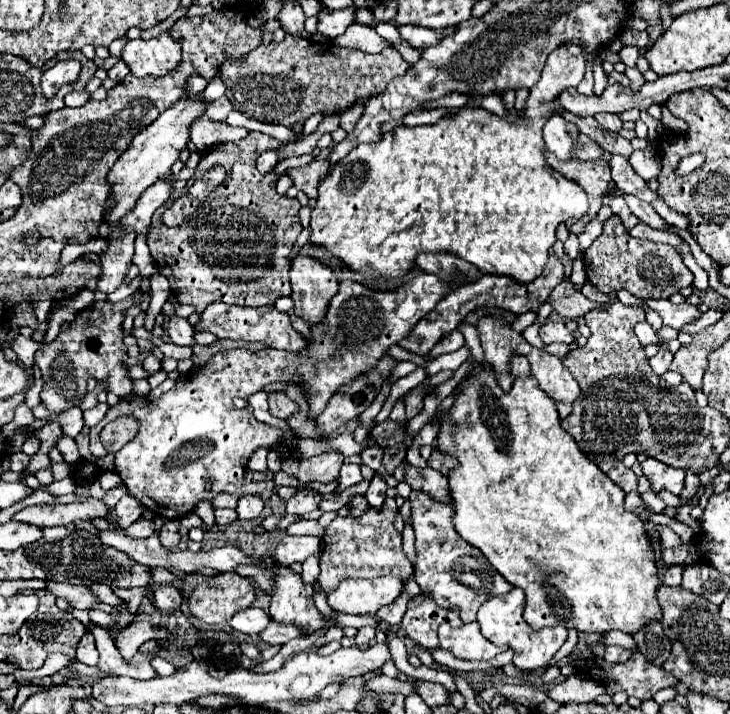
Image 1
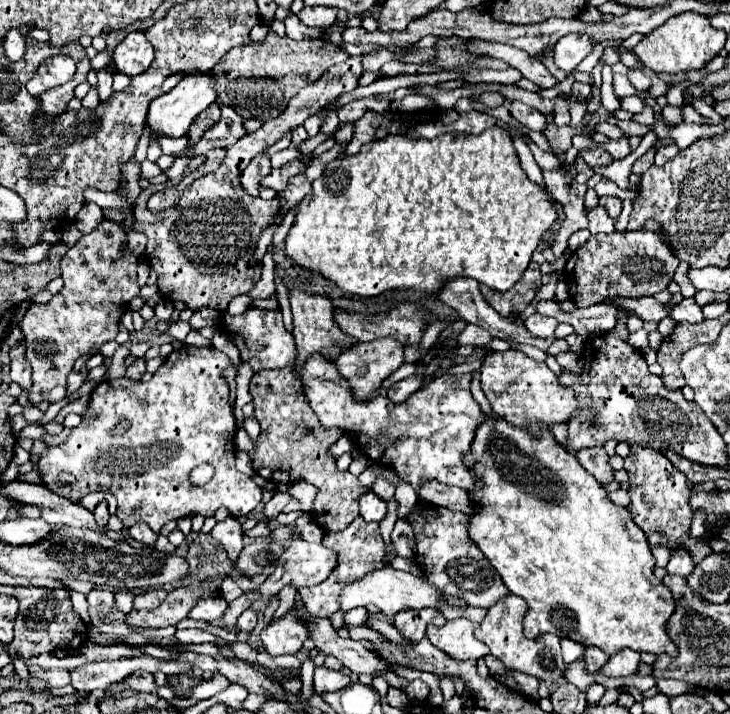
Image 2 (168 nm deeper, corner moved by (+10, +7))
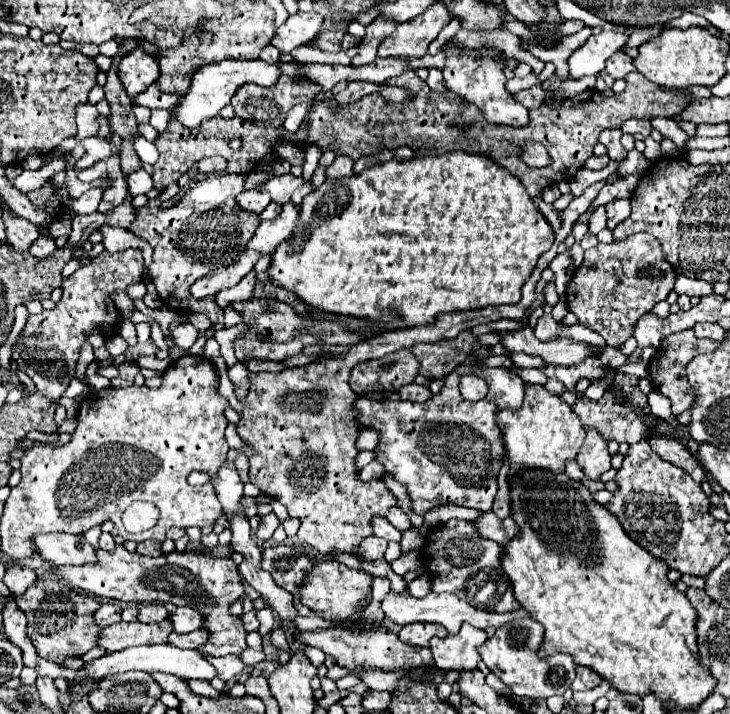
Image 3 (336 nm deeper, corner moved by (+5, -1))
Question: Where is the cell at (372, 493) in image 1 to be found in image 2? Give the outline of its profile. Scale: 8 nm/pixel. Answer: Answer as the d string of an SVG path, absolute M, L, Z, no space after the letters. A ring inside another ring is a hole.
M372 490L362 494L360 498L360 516L366 522L380 522L386 514L386 502L382 498L376 498Z

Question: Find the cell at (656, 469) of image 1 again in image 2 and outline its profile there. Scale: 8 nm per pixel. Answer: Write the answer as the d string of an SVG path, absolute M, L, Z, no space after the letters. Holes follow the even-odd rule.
M630 446L630 456L624 460L624 468L630 474L630 506L628 510L632 512L634 522L646 532L648 542L654 544L664 544L668 548L674 548L678 544L684 544L694 562L698 564L702 558L706 558L712 548L702 542L700 538L690 538L688 528L692 524L692 508L688 504L690 498L690 482L682 472L678 472L670 460L656 450L644 448L644 446Z

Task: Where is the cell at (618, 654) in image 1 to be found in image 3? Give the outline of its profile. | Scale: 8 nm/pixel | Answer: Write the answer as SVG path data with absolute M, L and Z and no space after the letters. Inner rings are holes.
M577 666L575 672L577 672L577 676L575 676L573 684L571 684L571 690L573 690L573 692L579 692L579 690L591 690L591 688L595 688L595 686L601 684L599 674L595 674L591 668Z

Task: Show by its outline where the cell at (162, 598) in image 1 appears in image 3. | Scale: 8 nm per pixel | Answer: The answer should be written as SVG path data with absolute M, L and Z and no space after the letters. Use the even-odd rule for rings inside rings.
M147 604L139 608L139 622L143 624L153 624L153 622L163 622L169 618L169 612L163 604Z

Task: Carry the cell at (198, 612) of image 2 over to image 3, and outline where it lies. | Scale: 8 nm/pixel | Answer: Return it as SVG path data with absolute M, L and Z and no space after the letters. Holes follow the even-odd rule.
M185 606L185 608L175 608L171 614L169 614L169 620L173 624L173 630L179 632L179 634L185 634L185 632L193 632L193 630L199 630L201 622L203 622L203 616Z

